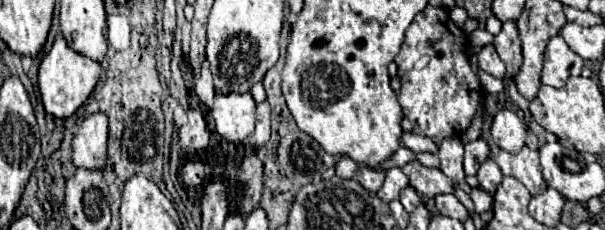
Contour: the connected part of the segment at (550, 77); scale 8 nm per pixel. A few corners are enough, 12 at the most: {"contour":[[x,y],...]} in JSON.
{"contour":[[552,36],[544,54],[542,84],[562,88],[584,60]]}

